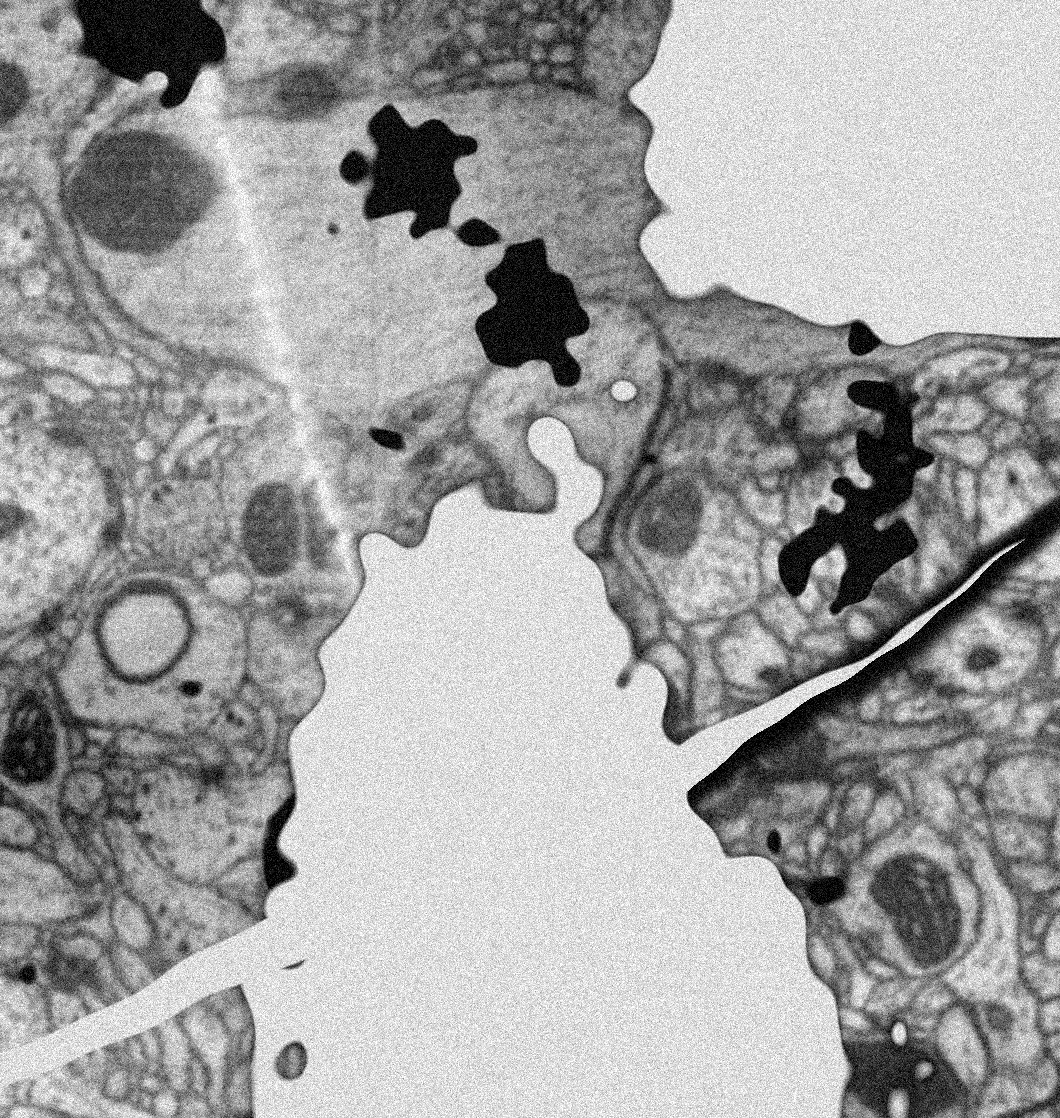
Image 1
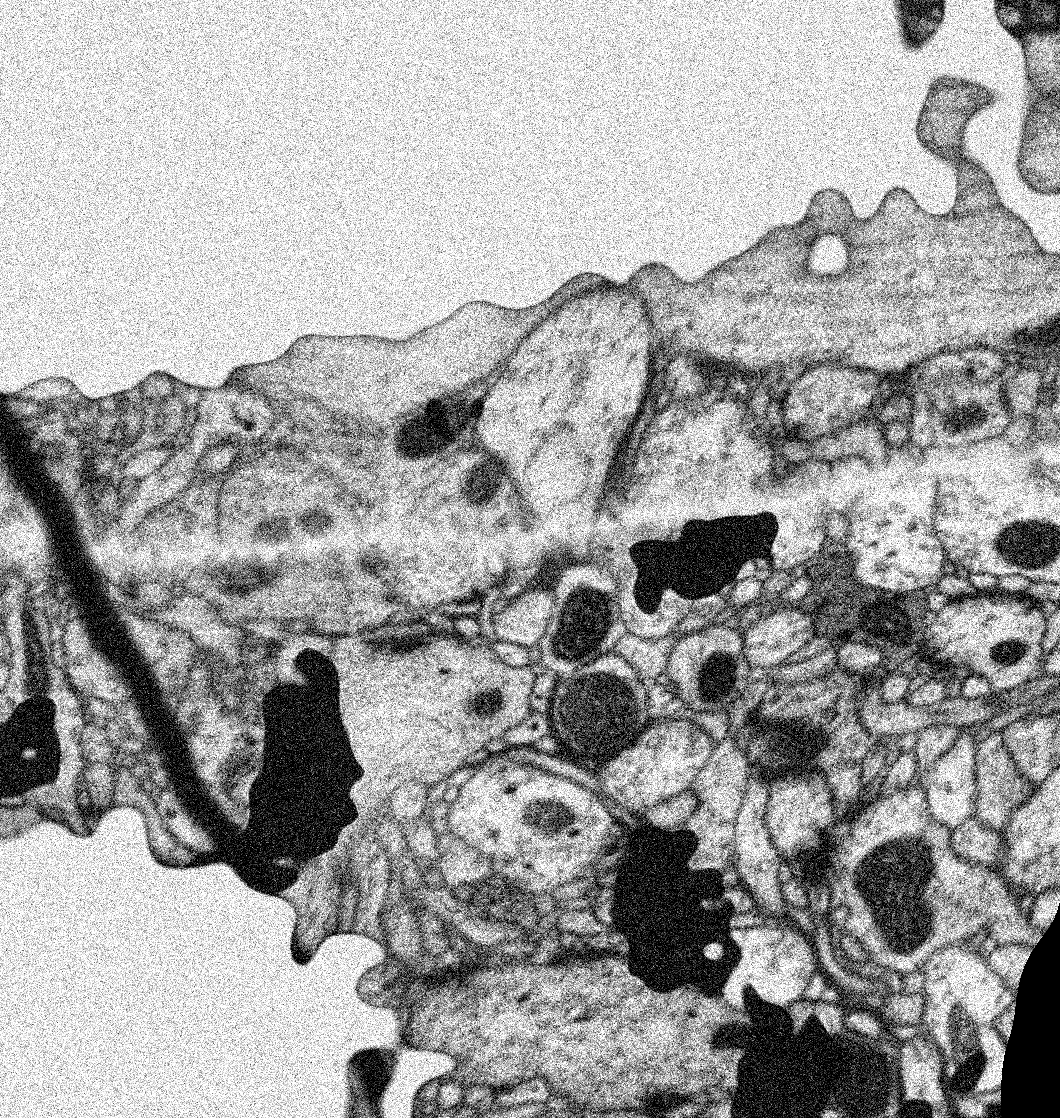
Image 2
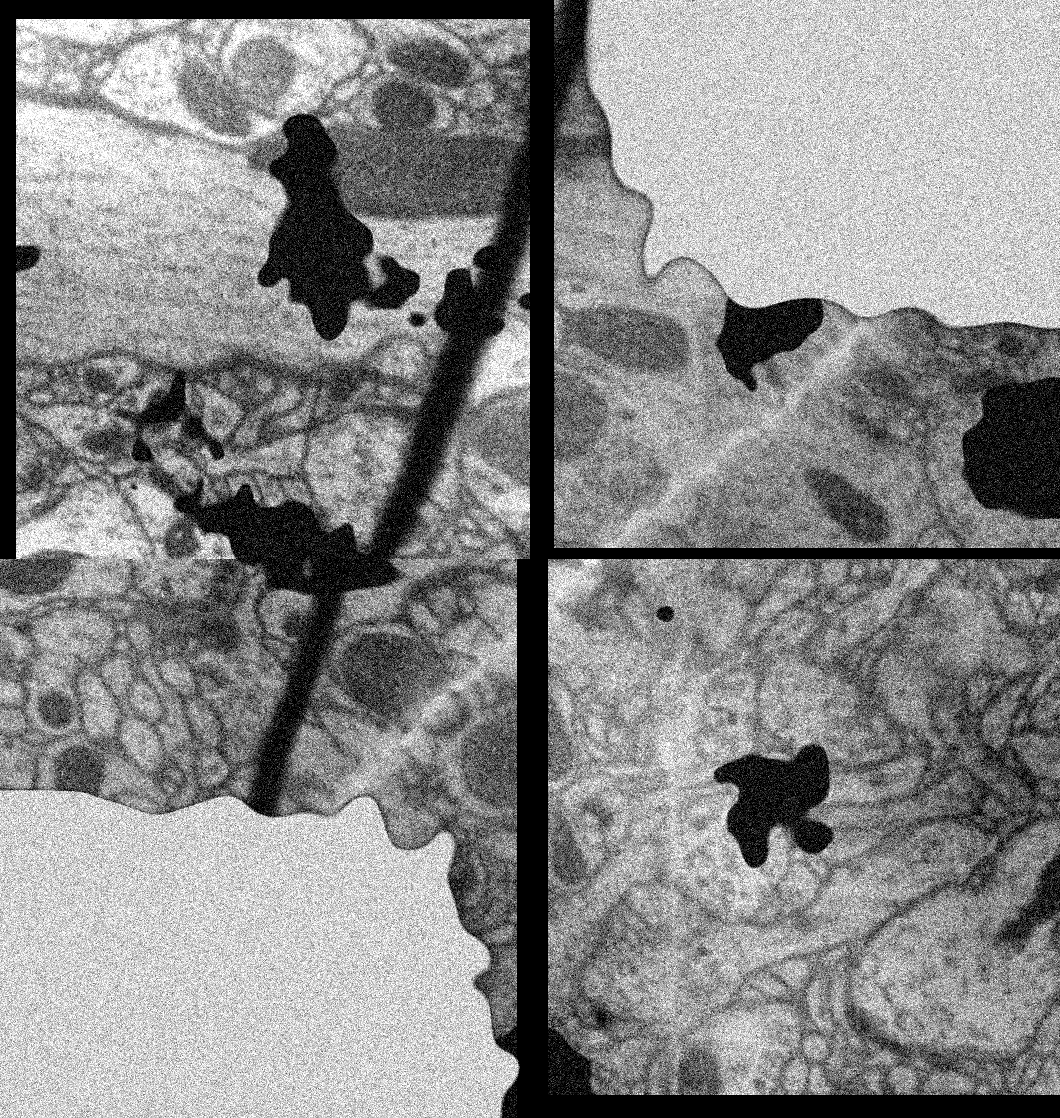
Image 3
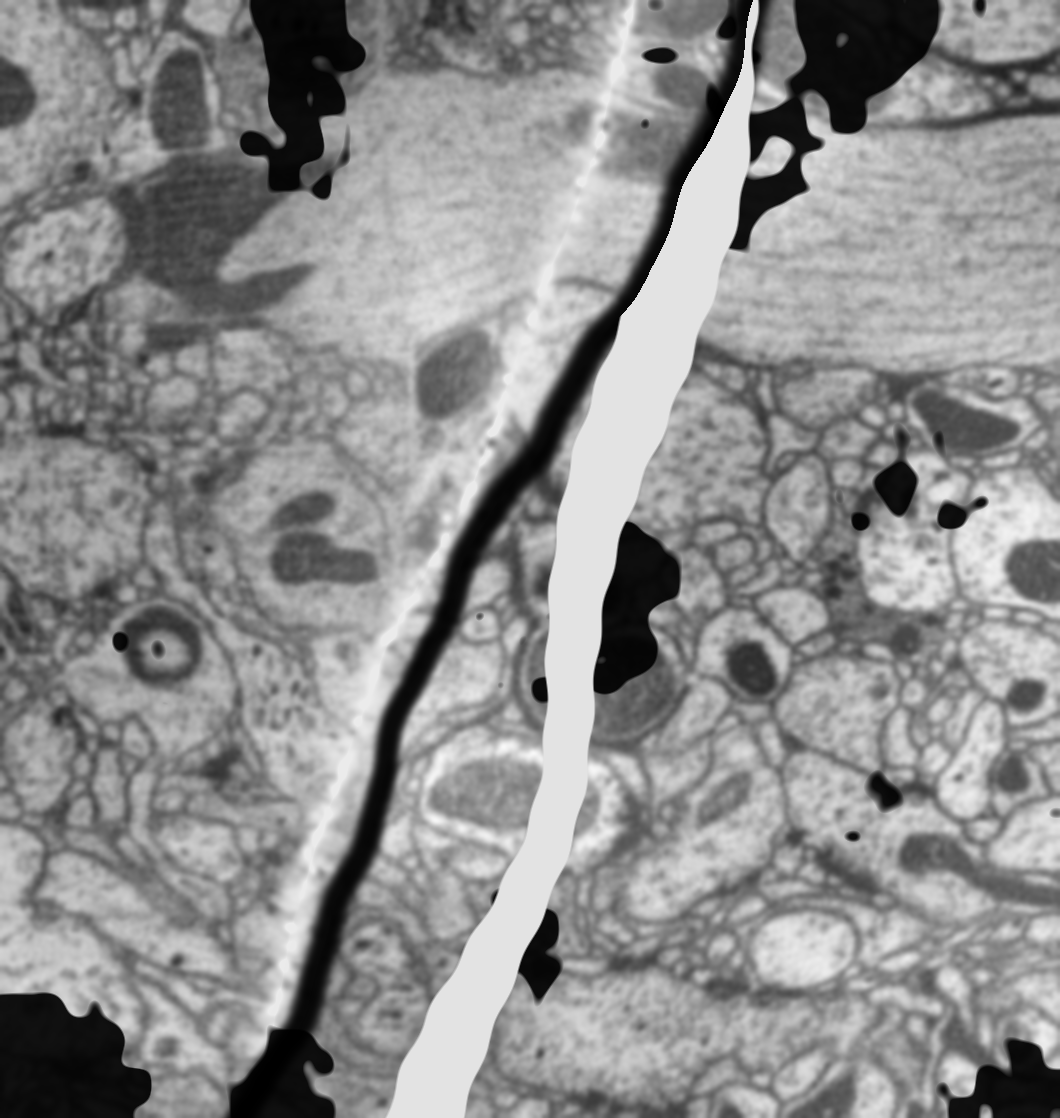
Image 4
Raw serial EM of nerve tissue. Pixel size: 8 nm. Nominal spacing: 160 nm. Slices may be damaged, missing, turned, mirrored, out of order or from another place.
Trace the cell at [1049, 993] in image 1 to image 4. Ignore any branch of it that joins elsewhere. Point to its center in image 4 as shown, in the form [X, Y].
[1049, 928]

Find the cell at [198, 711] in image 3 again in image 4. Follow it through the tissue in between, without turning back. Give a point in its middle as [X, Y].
[899, 752]

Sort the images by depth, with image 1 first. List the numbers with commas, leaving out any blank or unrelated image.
1, 2, 4, 3

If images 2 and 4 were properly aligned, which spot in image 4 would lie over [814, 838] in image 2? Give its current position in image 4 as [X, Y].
[842, 825]

